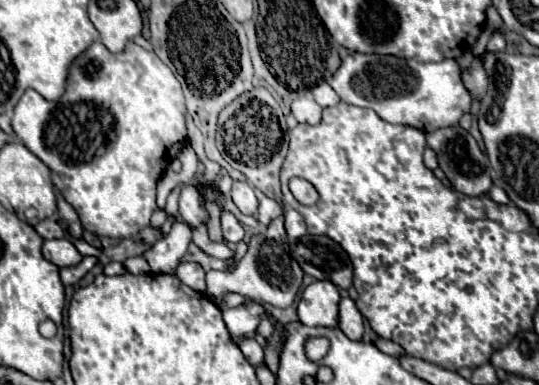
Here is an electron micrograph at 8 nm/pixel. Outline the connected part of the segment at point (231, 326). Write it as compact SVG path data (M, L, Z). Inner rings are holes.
M251 300L249 306L223 310L223 322L225 322L231 338L235 342L239 342L245 336L249 336L249 338L255 336L255 330L257 330L261 314L265 314L265 310L257 302Z

